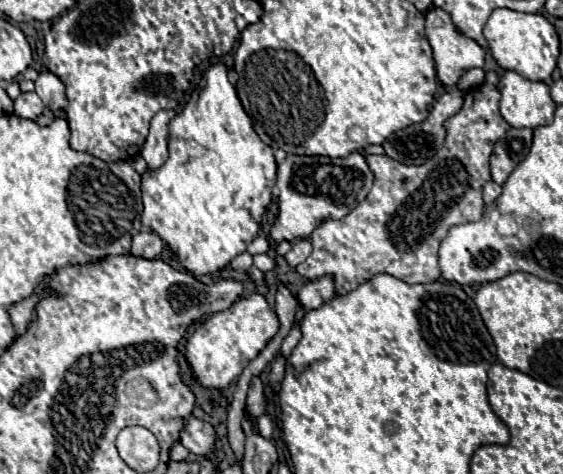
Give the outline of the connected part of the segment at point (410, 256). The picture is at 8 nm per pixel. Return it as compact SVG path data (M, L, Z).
M489 71L485 81L477 87L465 91L465 103L459 113L445 121L447 137L443 147L423 165L403 165L387 155L367 155L367 165L373 173L373 187L363 203L359 203L347 217L339 221L325 221L311 233L313 253L297 265L297 273L315 279L321 275L333 275L337 293L349 293L361 283L369 281L377 273L389 273L405 283L431 283L441 277L437 253L439 243L453 225L465 221L479 221L483 215L483 185L491 179L489 157L493 153L493 143L509 131L509 123L499 113L499 83L501 75Z

